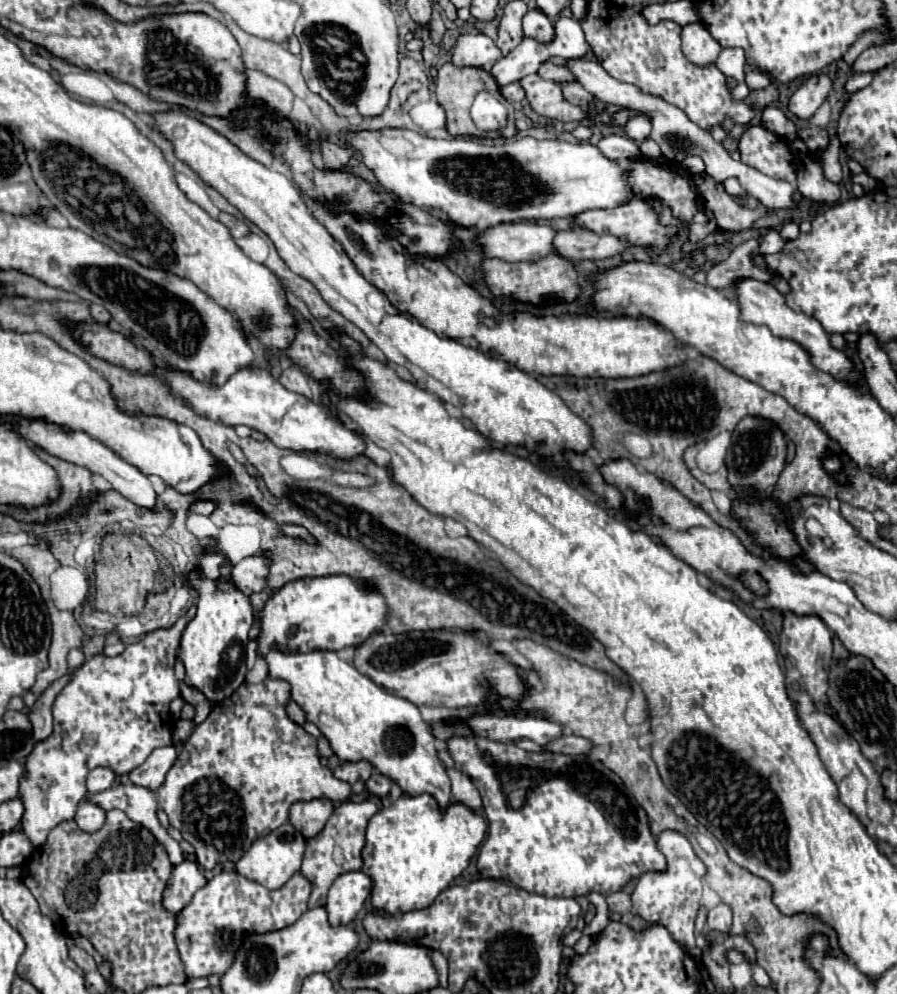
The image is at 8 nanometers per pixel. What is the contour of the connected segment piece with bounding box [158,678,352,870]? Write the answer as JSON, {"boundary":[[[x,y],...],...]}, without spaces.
{"boundary":[[[266,678],[260,684],[244,682],[238,692],[222,704],[216,704],[210,716],[194,728],[178,762],[166,774],[162,788],[158,788],[160,808],[168,814],[170,824],[180,830],[182,838],[196,848],[198,864],[206,870],[212,870],[224,860],[238,862],[264,830],[268,834],[288,822],[290,804],[298,800],[316,800],[320,796],[332,802],[344,802],[350,798],[350,784],[338,780],[320,764],[316,738],[286,716],[284,706],[288,700],[290,686],[284,680]]]}

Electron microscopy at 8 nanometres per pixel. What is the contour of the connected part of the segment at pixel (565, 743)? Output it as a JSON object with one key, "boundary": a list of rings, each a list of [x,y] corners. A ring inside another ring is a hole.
{"boundary":[[[564,734],[562,738],[550,742],[548,746],[544,746],[550,752],[560,752],[560,754],[588,754],[592,750],[592,742],[582,738],[582,736],[574,736],[574,734]]]}

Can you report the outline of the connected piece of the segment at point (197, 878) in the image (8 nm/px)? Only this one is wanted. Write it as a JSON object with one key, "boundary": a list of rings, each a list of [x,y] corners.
{"boundary":[[[184,860],[182,864],[174,866],[170,884],[164,890],[164,908],[170,912],[180,912],[186,908],[186,904],[190,904],[194,892],[206,886],[206,882],[208,880],[194,860]]]}

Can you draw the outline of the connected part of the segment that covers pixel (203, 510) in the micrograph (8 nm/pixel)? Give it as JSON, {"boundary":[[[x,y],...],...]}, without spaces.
{"boundary":[[[198,500],[198,502],[194,502],[194,504],[190,506],[190,512],[202,514],[202,516],[210,516],[210,514],[214,512],[214,508],[218,508],[216,502],[212,502],[212,500]]]}

